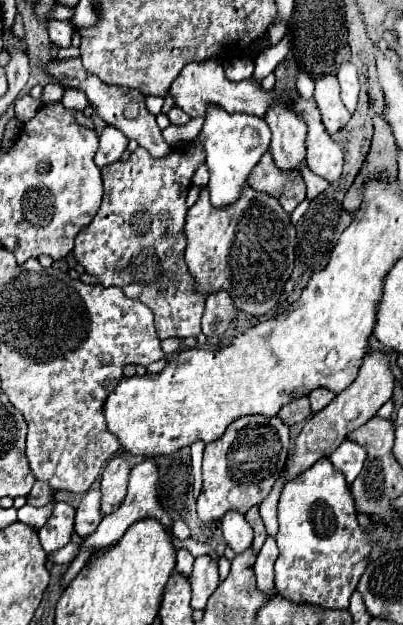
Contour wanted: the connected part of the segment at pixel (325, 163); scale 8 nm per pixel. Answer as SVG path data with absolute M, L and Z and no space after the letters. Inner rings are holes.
M298 98L296 108L304 112L308 124L308 136L306 136L308 166L316 176L334 184L342 174L342 148L326 132L314 100Z

